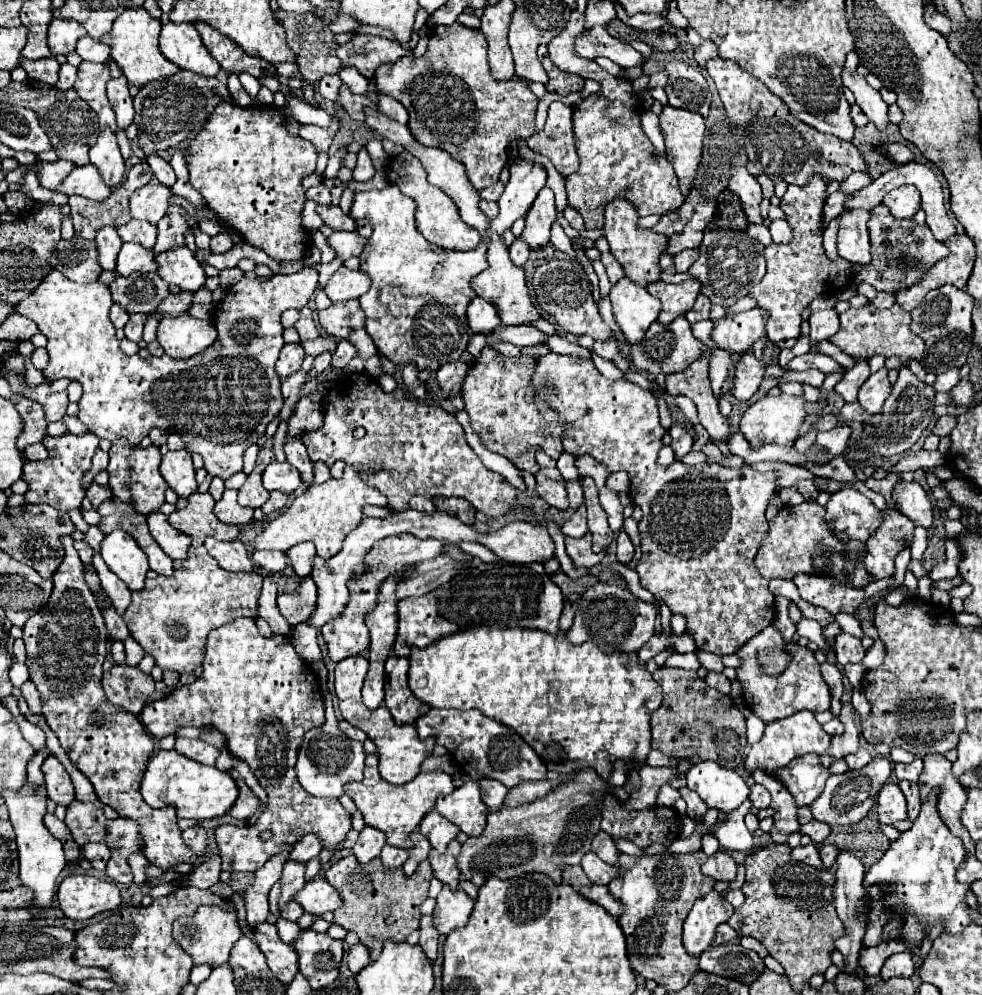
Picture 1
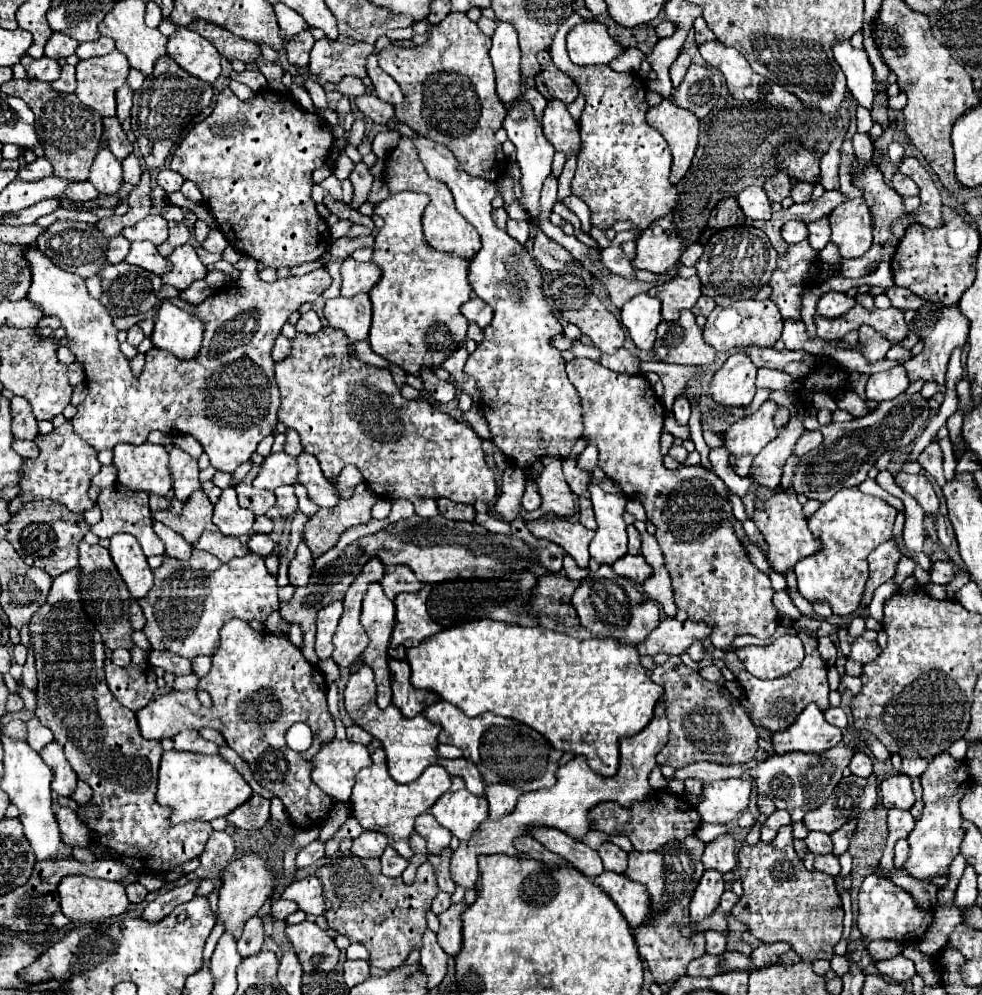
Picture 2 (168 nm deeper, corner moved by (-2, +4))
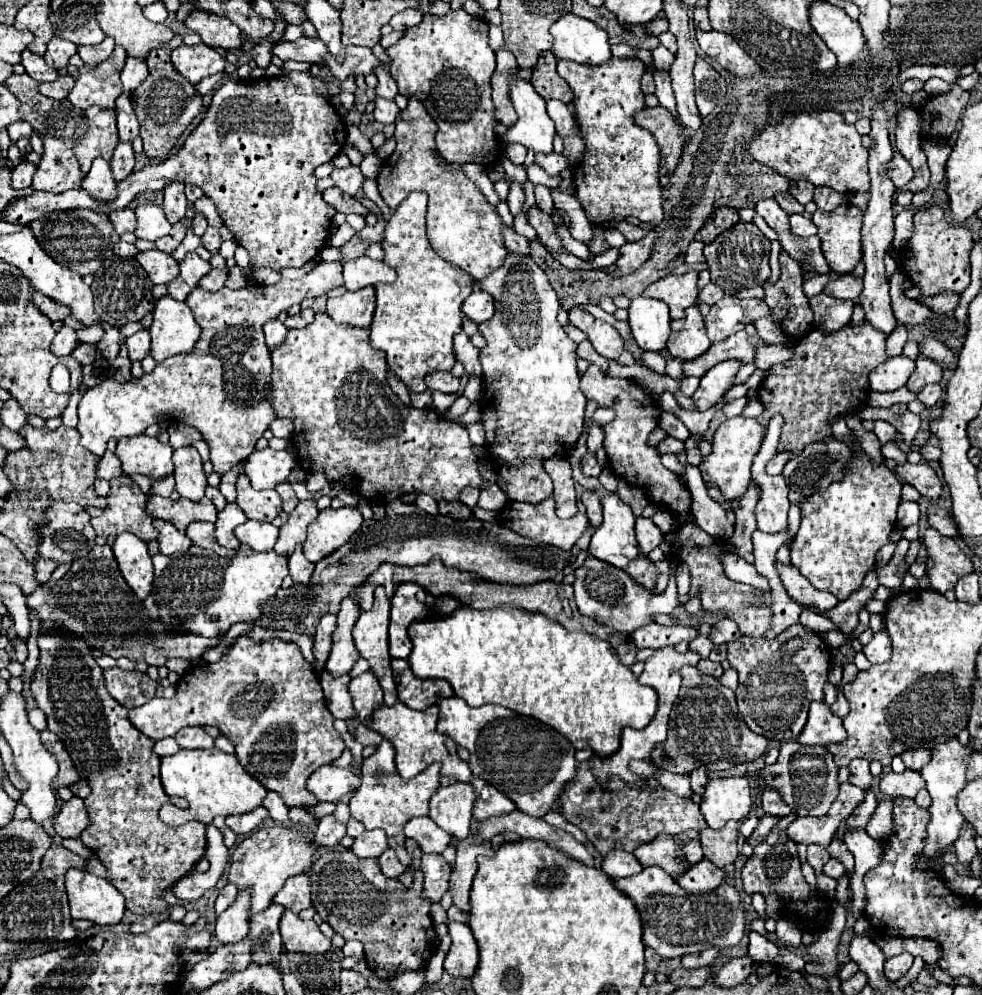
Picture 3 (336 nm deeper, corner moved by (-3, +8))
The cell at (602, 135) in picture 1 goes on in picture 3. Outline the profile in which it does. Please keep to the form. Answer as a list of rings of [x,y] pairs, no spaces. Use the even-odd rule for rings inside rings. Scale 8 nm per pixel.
[[[610,58],[598,66],[558,60],[558,74],[574,92],[574,114],[586,142],[584,158],[574,168],[576,198],[588,220],[600,226],[616,226],[628,216],[636,216],[646,224],[660,224],[664,218],[662,188],[658,184],[658,144],[632,118],[636,110],[644,108],[640,90],[644,72],[646,66],[638,58]]]

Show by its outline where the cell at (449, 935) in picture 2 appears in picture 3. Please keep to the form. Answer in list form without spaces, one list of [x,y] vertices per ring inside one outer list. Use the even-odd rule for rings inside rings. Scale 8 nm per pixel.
[[[450,922],[448,932],[452,936],[452,946],[446,954],[444,970],[454,978],[472,978],[478,968],[478,946],[474,942],[470,926]]]

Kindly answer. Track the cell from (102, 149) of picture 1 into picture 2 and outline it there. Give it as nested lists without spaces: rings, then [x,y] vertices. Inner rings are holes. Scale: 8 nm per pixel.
[[[101,146],[97,158],[93,160],[89,182],[101,192],[101,194],[115,194],[119,186],[123,184],[123,168],[117,158],[113,158],[113,152],[107,146]]]

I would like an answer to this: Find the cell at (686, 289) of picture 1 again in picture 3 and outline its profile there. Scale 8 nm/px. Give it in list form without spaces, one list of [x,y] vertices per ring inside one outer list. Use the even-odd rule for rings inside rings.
[[[690,270],[686,274],[668,274],[666,278],[650,284],[642,296],[646,298],[656,298],[662,300],[670,306],[670,316],[672,318],[684,318],[684,310],[692,304],[696,304],[698,298],[698,288],[696,288],[698,272]]]

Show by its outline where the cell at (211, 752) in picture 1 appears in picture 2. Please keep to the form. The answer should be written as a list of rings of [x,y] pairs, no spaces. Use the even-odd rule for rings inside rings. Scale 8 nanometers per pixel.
[[[181,730],[173,740],[175,740],[175,750],[199,752],[199,754],[219,754],[217,744],[205,740],[197,730]]]

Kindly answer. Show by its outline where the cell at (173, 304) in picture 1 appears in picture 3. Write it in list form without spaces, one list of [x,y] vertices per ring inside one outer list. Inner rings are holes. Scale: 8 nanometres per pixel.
[[[212,268],[212,270],[200,280],[200,288],[210,290],[210,292],[216,292],[216,290],[224,288],[224,284],[226,284],[226,280],[228,280],[228,272],[230,272],[228,268],[222,268],[222,270]]]

